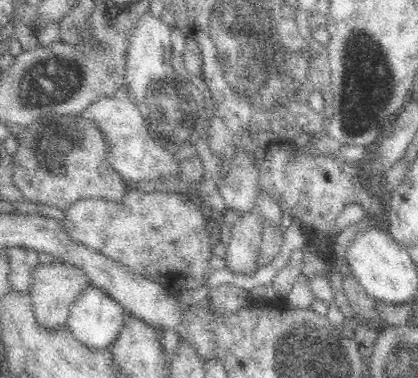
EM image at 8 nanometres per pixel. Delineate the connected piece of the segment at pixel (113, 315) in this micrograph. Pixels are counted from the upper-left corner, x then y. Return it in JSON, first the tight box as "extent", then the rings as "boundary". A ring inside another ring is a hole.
{"extent":[67,285,126,349],"boundary":[[[87,285],[70,308],[67,323],[83,345],[94,349],[110,349],[124,326],[126,310],[109,293]]]}

